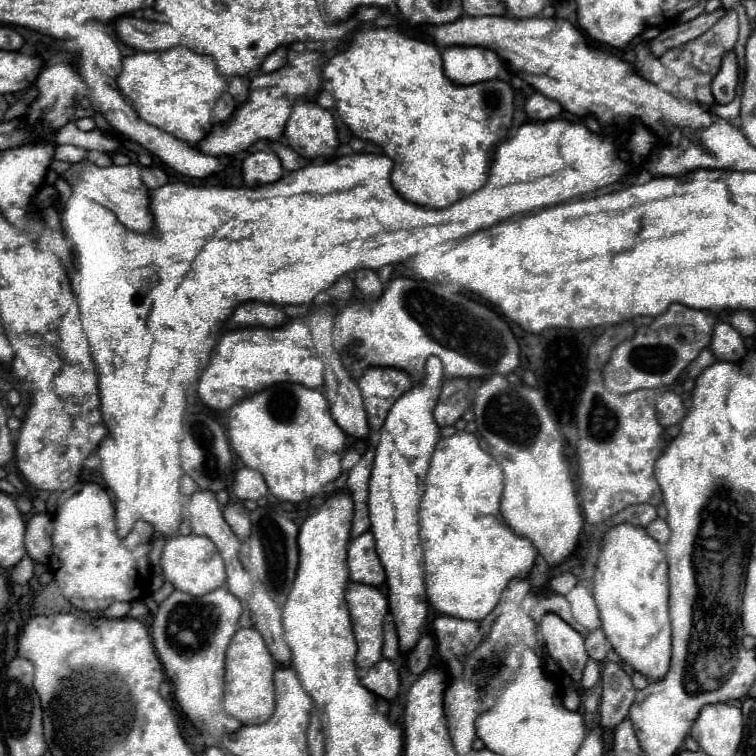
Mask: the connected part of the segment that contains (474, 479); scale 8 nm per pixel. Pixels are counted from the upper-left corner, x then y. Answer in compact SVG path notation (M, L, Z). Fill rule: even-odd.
M457 431L451 437L443 437L429 463L425 477L425 493L419 505L419 537L425 553L425 589L429 603L443 615L457 619L481 621L497 605L499 595L511 579L527 579L535 567L537 547L525 537L517 537L505 521L501 521L499 501L503 495L503 471L499 463L479 447L473 433Z

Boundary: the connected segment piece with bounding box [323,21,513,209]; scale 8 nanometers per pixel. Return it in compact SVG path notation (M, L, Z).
M401 21L397 25L391 27L375 27L375 25L365 25L361 29L357 29L349 41L349 47L343 53L337 53L335 57L331 57L327 61L327 65L323 67L323 89L327 93L333 95L335 103L337 103L337 113L339 117L345 121L345 125L353 131L353 135L371 141L375 145L379 145L383 149L383 153L387 157L391 157L391 161L395 161L393 171L391 171L391 183L395 185L395 191L401 197L407 197L407 201L415 201L415 205L423 205L429 209L445 209L447 205L453 205L455 201L459 201L459 197L467 197L473 191L481 189L487 181L489 175L489 167L495 159L495 149L499 147L499 141L505 141L511 129L511 121L513 121L513 89L511 85L507 85L505 81L493 79L493 81L485 81L485 83L477 83L477 85L455 85L451 83L445 73L443 73L443 61L441 61L441 51L423 39L417 37L409 37L407 31L407 21Z

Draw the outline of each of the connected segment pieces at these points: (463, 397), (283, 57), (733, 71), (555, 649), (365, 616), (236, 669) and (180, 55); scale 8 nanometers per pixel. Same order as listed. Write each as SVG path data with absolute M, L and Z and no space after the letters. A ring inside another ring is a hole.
M449 379L443 383L441 395L433 409L433 417L439 427L455 425L455 421L463 417L465 409L469 407L467 391L469 391L469 387L467 387L465 379Z
M281 47L281 49L273 51L273 53L263 61L261 73L273 73L275 69L281 69L281 67L285 65L285 61L287 61L287 49Z
M727 53L721 65L721 71L713 79L713 97L717 105L731 103L737 89L737 61L735 53Z
M549 613L541 619L539 633L543 637L543 643L547 643L549 657L573 679L581 681L583 669L587 663L587 651L585 651L585 639L569 627L561 617Z
M349 583L345 599L351 613L353 633L357 639L357 667L371 667L383 659L383 619L387 615L387 599L377 587Z
M239 629L229 647L227 647L227 661L225 661L225 711L239 719L243 725L257 725L271 717L275 711L275 685L273 673L277 663L269 655L263 637L257 629Z
M173 47L169 51L155 53L135 53L123 57L123 69L117 77L117 85L123 91L123 95L133 103L133 109L143 121L163 129L165 133L171 133L173 137L189 145L197 145L211 131L211 111L215 107L215 101L227 91L227 79L217 73L215 61L207 55L199 55L185 47Z

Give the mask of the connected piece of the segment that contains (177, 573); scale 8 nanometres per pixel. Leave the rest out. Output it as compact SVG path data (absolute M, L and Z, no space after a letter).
M177 535L177 537L167 539L163 547L163 555L161 555L161 567L163 567L165 581L169 581L175 589L183 593L191 593L193 597L201 597L203 593L209 593L219 587L227 589L226 582L229 575L226 575L225 580L225 566L227 573L227 563L223 565L223 559L217 547L213 545L213 541L207 537L199 537L199 535L185 535L185 537Z

